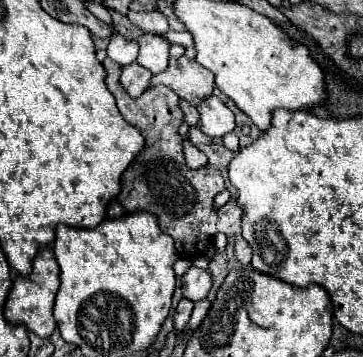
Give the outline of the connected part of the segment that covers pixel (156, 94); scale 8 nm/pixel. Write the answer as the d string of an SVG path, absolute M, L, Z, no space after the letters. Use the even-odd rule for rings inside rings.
M106 58L104 68L108 72L106 84L108 90L114 94L118 110L130 122L136 126L144 140L146 146L144 150L134 158L134 162L128 166L128 170L122 176L122 192L118 196L118 202L126 208L126 212L150 212L158 218L158 226L162 232L174 238L174 246L178 254L184 258L198 258L200 254L204 256L206 250L210 248L214 236L218 232L226 236L236 238L236 258L248 266L252 250L248 248L246 240L240 236L240 208L236 204L224 204L218 212L214 212L214 196L224 190L224 178L214 166L204 166L204 168L188 168L184 160L184 138L180 136L180 126L184 122L184 112L180 108L178 96L166 88L166 86L154 86L148 88L140 98L130 98L124 88L120 86L120 64L114 60ZM166 180L168 180L168 196L166 194Z

